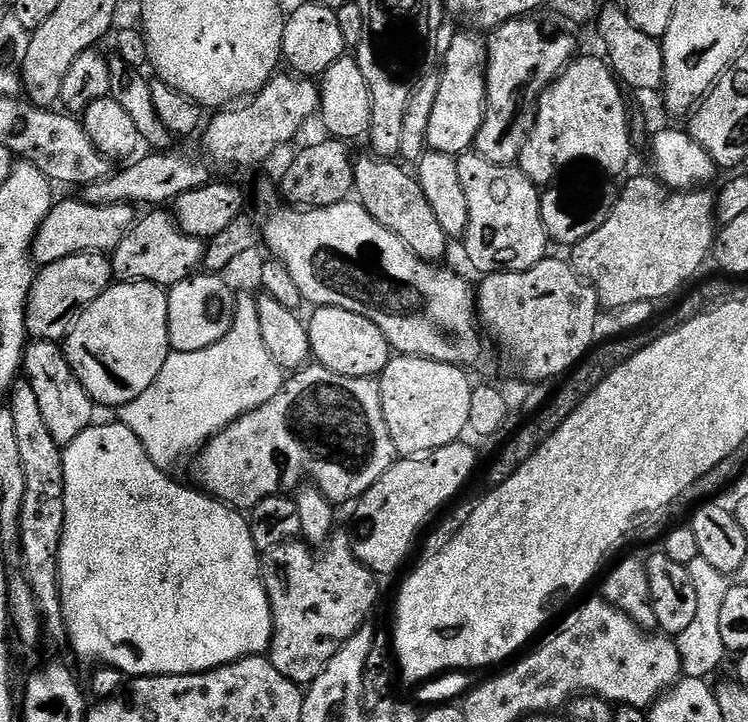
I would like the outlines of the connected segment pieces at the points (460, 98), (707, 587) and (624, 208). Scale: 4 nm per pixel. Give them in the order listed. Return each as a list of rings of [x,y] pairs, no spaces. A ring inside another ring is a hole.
[[[460,32],[449,44],[447,41],[446,51],[442,56],[442,71],[438,76],[439,88],[434,98],[434,111],[430,114],[430,127],[426,129],[428,148],[447,156],[463,156],[469,151],[475,145],[478,130],[482,130],[484,121],[488,46],[483,35],[472,32]]]
[[[699,556],[690,562],[690,578],[694,578],[694,591],[698,598],[696,617],[690,622],[687,630],[675,637],[676,645],[680,651],[680,657],[684,659],[683,675],[699,680],[708,680],[724,664],[724,656],[729,655],[726,642],[722,642],[721,611],[725,602],[726,594],[732,588],[729,577],[722,574],[722,570],[714,570],[706,558]]]
[[[629,175],[623,181],[624,189],[619,189],[616,205],[614,210],[610,210],[610,218],[606,218],[606,222],[602,222],[602,226],[598,226],[598,230],[594,230],[594,234],[590,234],[590,238],[582,238],[582,242],[571,245],[570,263],[573,270],[580,275],[588,284],[592,285],[592,289],[596,291],[596,296],[600,300],[601,305],[605,309],[619,310],[630,306],[634,302],[646,302],[651,300],[653,302],[661,302],[667,296],[672,296],[680,287],[683,286],[687,280],[692,280],[696,276],[696,271],[703,266],[704,263],[709,263],[710,257],[714,252],[714,245],[716,242],[716,233],[718,231],[718,221],[716,218],[716,192],[712,190],[689,190],[686,192],[677,192],[669,190],[664,187],[659,179],[648,176],[632,176]]]

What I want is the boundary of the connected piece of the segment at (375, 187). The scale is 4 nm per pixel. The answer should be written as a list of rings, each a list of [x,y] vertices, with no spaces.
[[[365,154],[364,157],[355,161],[356,165],[356,186],[355,191],[358,193],[358,202],[374,219],[386,230],[390,230],[418,258],[429,262],[440,262],[448,252],[450,237],[446,230],[442,230],[441,224],[438,223],[438,217],[434,214],[433,208],[430,207],[430,201],[422,190],[419,180],[411,171],[399,168],[399,163],[391,160],[381,160]]]

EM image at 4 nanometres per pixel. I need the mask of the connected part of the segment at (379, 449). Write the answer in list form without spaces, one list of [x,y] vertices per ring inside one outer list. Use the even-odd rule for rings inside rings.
[[[305,366],[285,379],[284,387],[270,402],[247,412],[212,437],[196,453],[192,472],[203,491],[237,510],[250,510],[271,496],[295,493],[305,482],[319,488],[333,505],[341,506],[347,500],[359,500],[397,459],[394,438],[390,438],[386,414],[382,414],[379,379],[350,378],[319,366]]]

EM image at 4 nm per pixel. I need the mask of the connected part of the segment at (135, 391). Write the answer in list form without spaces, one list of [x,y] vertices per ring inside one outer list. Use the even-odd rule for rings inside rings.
[[[130,280],[113,283],[78,318],[62,347],[78,382],[90,394],[93,404],[118,410],[122,405],[134,402],[158,378],[158,370],[166,362],[168,346],[168,294],[159,284]]]

